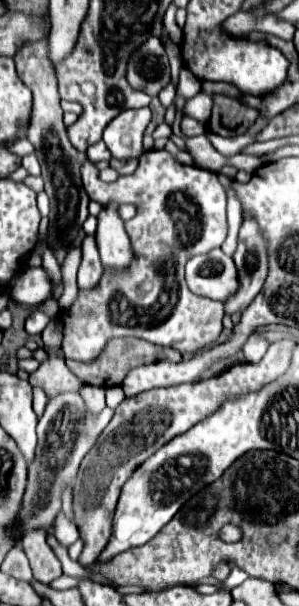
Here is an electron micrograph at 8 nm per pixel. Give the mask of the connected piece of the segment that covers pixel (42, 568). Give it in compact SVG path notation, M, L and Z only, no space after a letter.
M30 531L22 539L22 549L26 551L34 577L40 583L50 583L52 577L62 575L62 565L54 551L46 543L46 531Z

